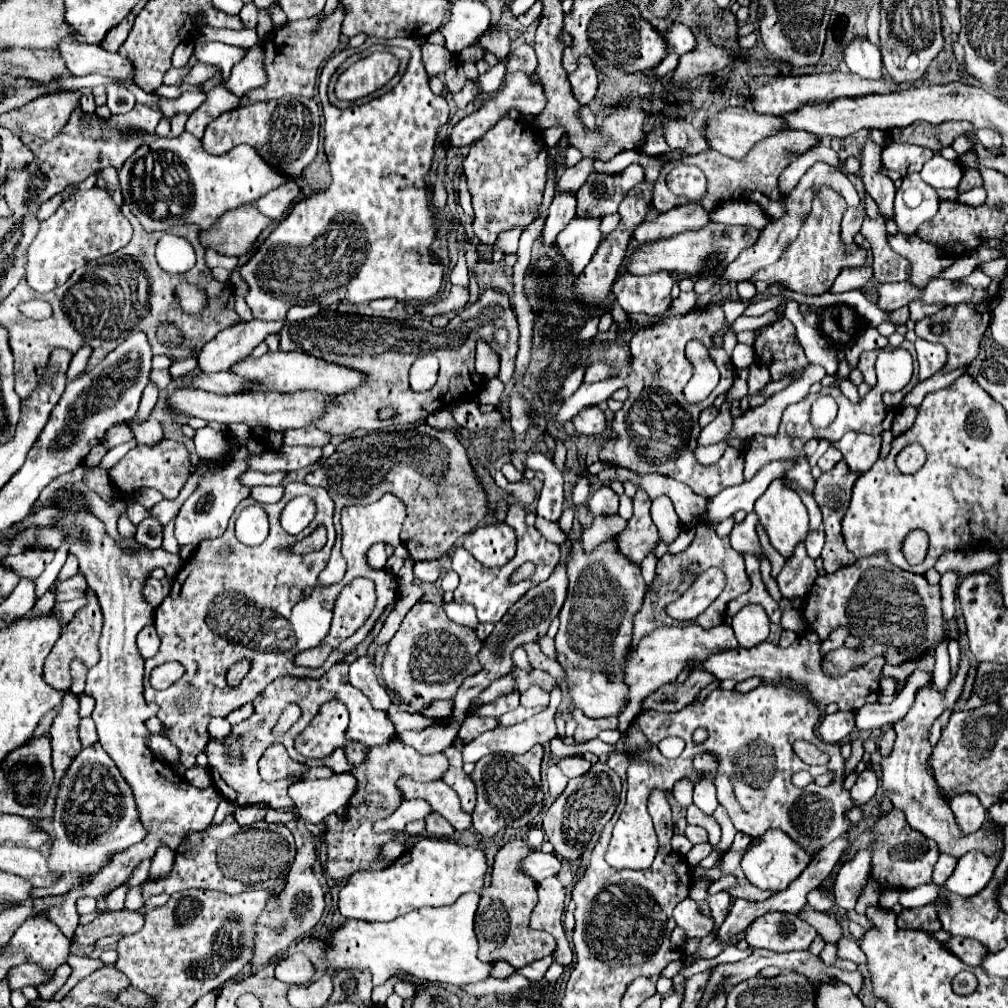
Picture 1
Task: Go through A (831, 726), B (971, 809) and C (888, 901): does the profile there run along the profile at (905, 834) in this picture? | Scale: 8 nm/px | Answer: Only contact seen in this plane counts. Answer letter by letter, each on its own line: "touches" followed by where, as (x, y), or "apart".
A: apart
B: apart
C: touches (893, 887)

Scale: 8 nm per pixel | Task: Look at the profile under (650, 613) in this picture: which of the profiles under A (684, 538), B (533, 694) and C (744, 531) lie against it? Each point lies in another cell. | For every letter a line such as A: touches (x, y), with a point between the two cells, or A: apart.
A: touches (687, 547)
B: apart
C: touches (732, 546)

